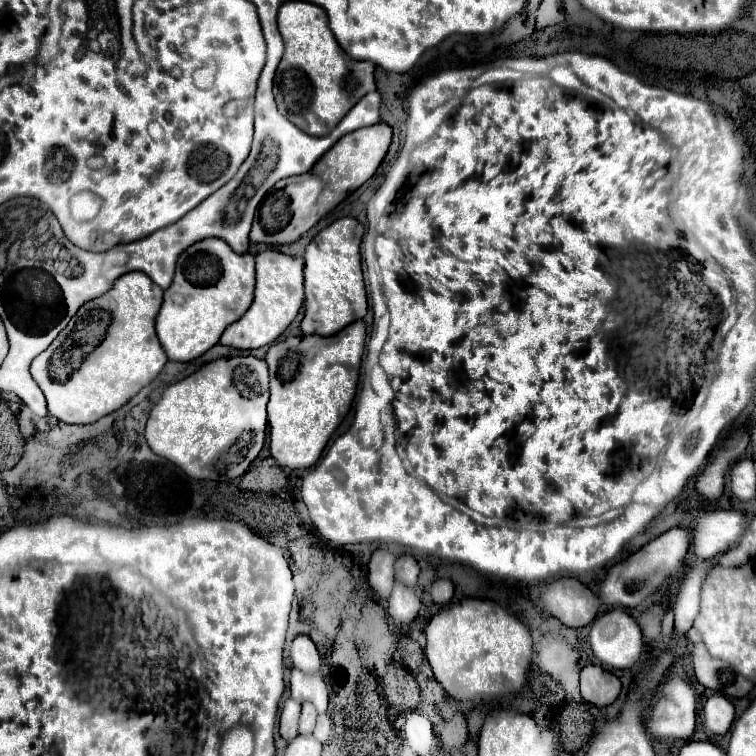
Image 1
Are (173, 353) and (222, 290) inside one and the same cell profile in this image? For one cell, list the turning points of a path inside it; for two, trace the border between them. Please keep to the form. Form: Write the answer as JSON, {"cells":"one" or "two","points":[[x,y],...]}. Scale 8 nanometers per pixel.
{"cells":"one","points":[[174,343],[177,323],[213,292]]}

